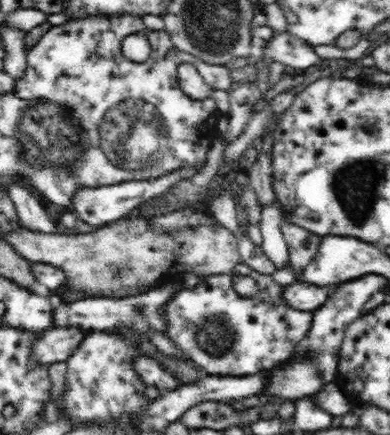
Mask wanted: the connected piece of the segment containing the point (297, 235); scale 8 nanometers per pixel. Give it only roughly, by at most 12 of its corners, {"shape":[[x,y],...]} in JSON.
{"shape":[[288,223],[281,230],[295,274],[314,260],[323,236]]}

